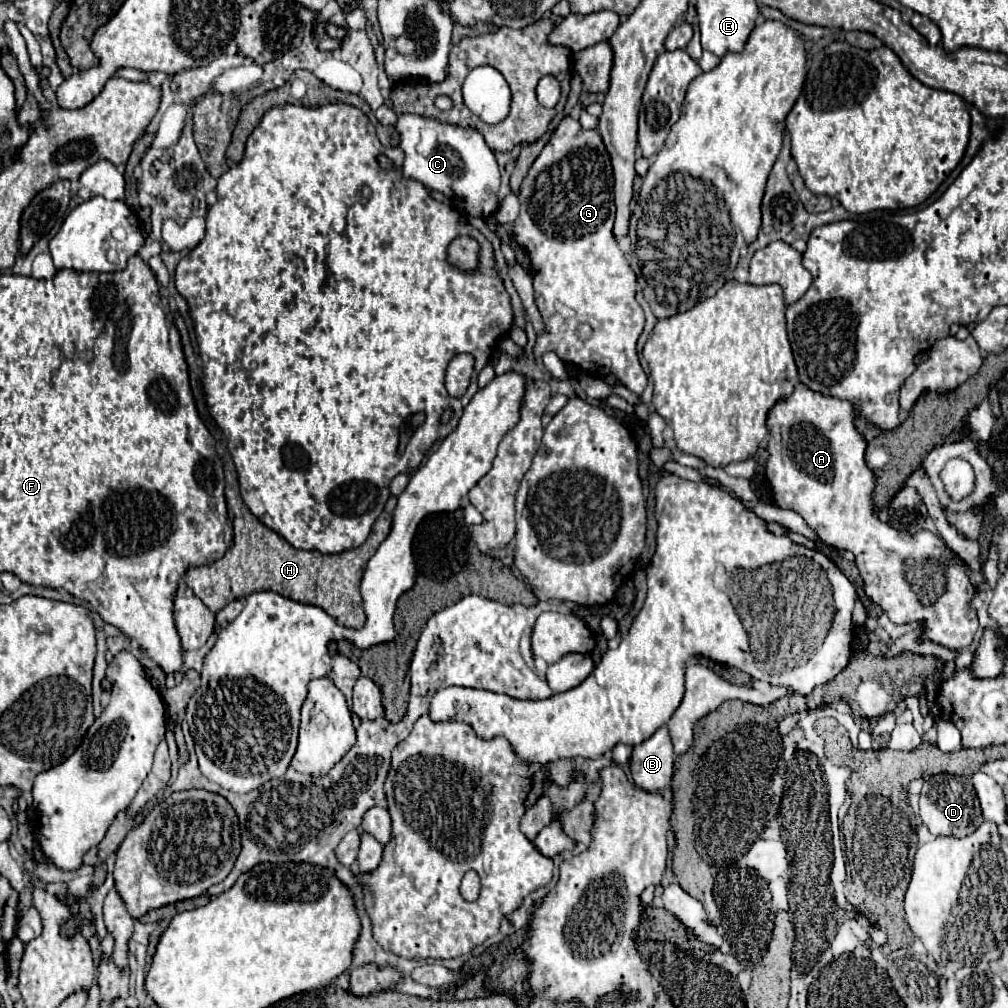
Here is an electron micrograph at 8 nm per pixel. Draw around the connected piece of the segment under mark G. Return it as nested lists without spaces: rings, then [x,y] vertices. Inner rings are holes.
[[[565,116],[561,120],[561,124],[557,126],[557,130],[553,132],[551,140],[545,144],[543,152],[539,154],[539,158],[533,162],[533,166],[529,168],[527,172],[527,178],[523,180],[521,184],[521,192],[519,192],[519,204],[521,204],[521,212],[519,212],[519,218],[515,220],[513,224],[513,236],[515,240],[519,242],[519,246],[523,246],[531,258],[531,276],[533,276],[533,282],[535,282],[535,304],[541,312],[541,318],[543,318],[543,324],[545,324],[545,332],[537,334],[537,340],[535,340],[535,346],[533,346],[533,354],[535,358],[541,358],[543,354],[547,352],[555,352],[563,362],[569,362],[569,364],[577,364],[581,366],[585,372],[593,374],[593,376],[607,376],[607,374],[615,374],[631,392],[635,394],[643,394],[645,386],[647,386],[647,376],[643,372],[643,366],[639,362],[639,356],[637,356],[637,338],[641,336],[643,332],[643,326],[645,326],[645,318],[643,318],[643,310],[641,306],[637,304],[635,300],[635,272],[631,270],[629,262],[625,260],[621,248],[619,248],[619,242],[617,238],[613,236],[613,222],[615,222],[615,204],[613,204],[613,172],[611,172],[611,162],[609,162],[609,156],[607,156],[607,150],[601,142],[601,136],[595,132],[595,130],[583,130],[579,120],[571,118],[571,116]],[[581,324],[589,324],[593,328],[593,334],[587,338],[587,340],[581,340],[577,336],[577,328]]]

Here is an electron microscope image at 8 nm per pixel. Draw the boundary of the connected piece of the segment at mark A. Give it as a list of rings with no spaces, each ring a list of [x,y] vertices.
[[[797,384],[787,400],[781,400],[773,406],[767,424],[769,424],[767,480],[775,504],[801,514],[807,526],[813,528],[825,544],[855,554],[855,564],[861,572],[865,594],[883,608],[883,612],[889,616],[891,622],[909,624],[917,620],[925,628],[919,642],[931,640],[953,652],[967,648],[973,642],[979,624],[977,624],[977,612],[971,608],[975,586],[969,580],[965,562],[953,550],[949,550],[939,536],[931,534],[929,530],[921,530],[910,535],[905,531],[893,530],[891,526],[887,526],[877,518],[873,510],[875,476],[865,464],[867,444],[853,426],[853,406],[847,400],[829,398],[809,390],[803,384]]]

